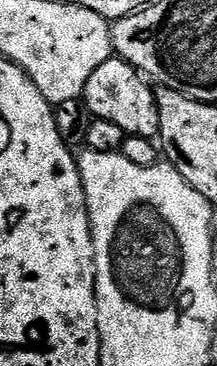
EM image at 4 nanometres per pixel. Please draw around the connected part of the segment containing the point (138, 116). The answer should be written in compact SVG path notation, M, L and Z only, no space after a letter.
M113 59L102 63L94 75L90 75L90 83L86 83L82 98L88 106L93 118L110 119L110 123L118 123L122 131L129 137L151 137L159 134L158 107L153 86L127 61Z

